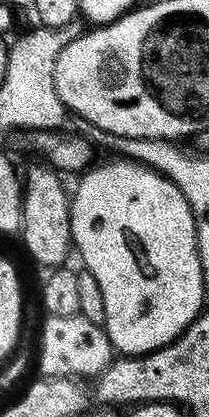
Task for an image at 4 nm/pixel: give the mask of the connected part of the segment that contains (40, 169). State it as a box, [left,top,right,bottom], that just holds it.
[20,164,73,268]

